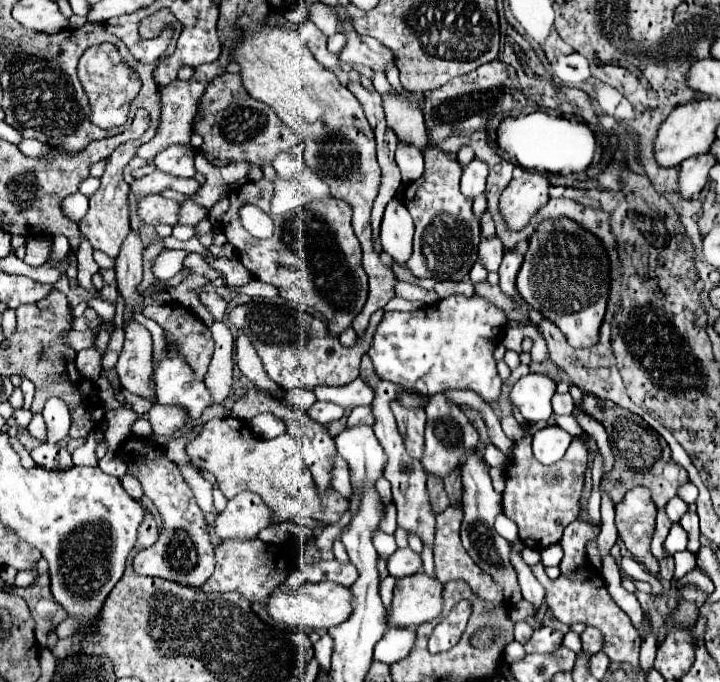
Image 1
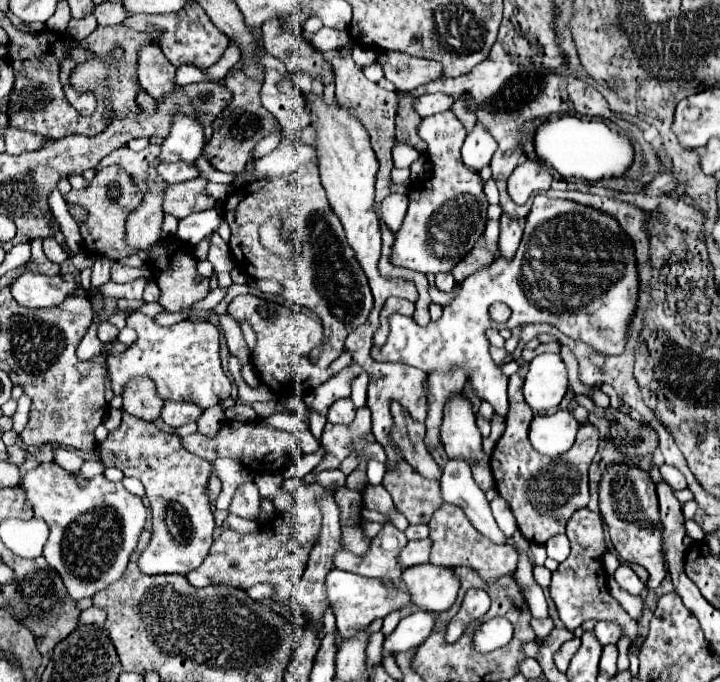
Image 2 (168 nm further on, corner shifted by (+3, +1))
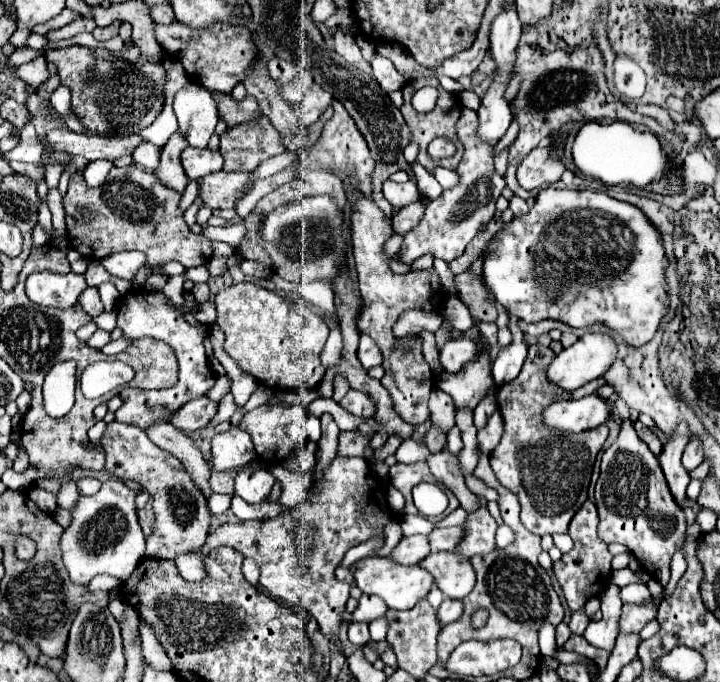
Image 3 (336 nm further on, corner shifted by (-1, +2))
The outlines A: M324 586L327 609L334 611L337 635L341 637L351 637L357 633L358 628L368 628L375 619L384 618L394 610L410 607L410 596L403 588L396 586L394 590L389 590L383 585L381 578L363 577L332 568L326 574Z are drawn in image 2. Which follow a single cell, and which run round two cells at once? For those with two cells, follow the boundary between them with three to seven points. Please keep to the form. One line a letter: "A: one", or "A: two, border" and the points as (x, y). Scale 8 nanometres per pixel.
A: one

